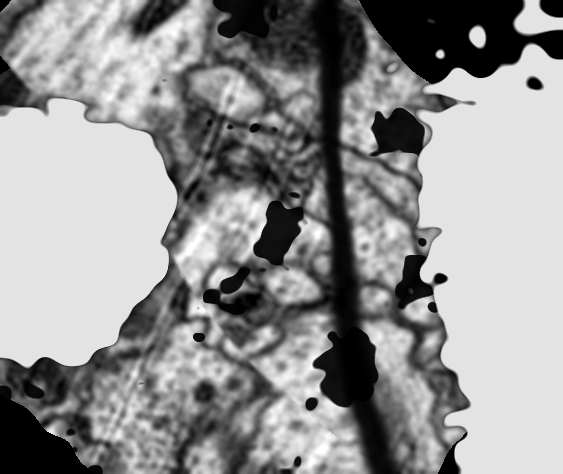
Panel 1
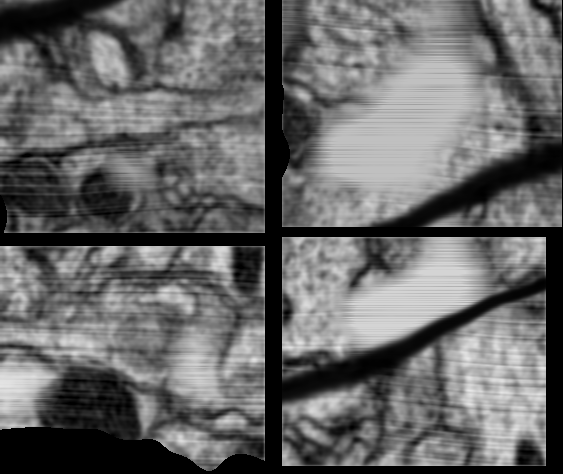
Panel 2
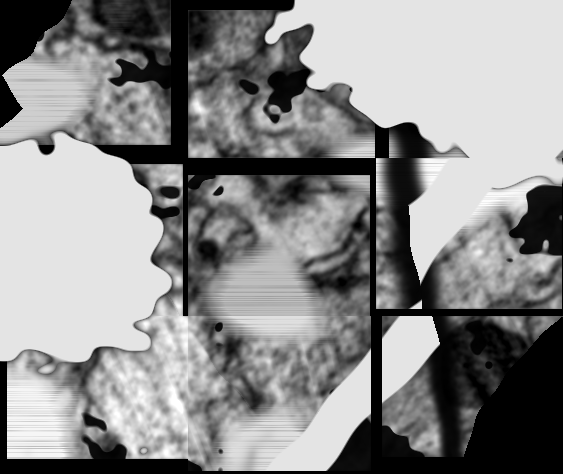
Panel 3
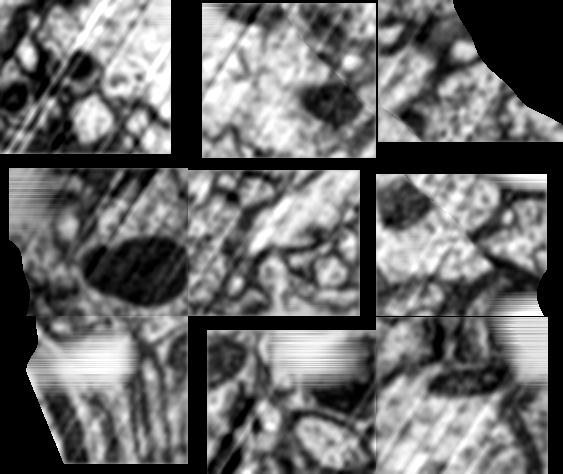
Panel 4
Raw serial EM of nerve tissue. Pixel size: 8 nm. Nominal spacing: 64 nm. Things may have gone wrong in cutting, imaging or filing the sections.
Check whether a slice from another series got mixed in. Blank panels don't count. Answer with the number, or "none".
none

